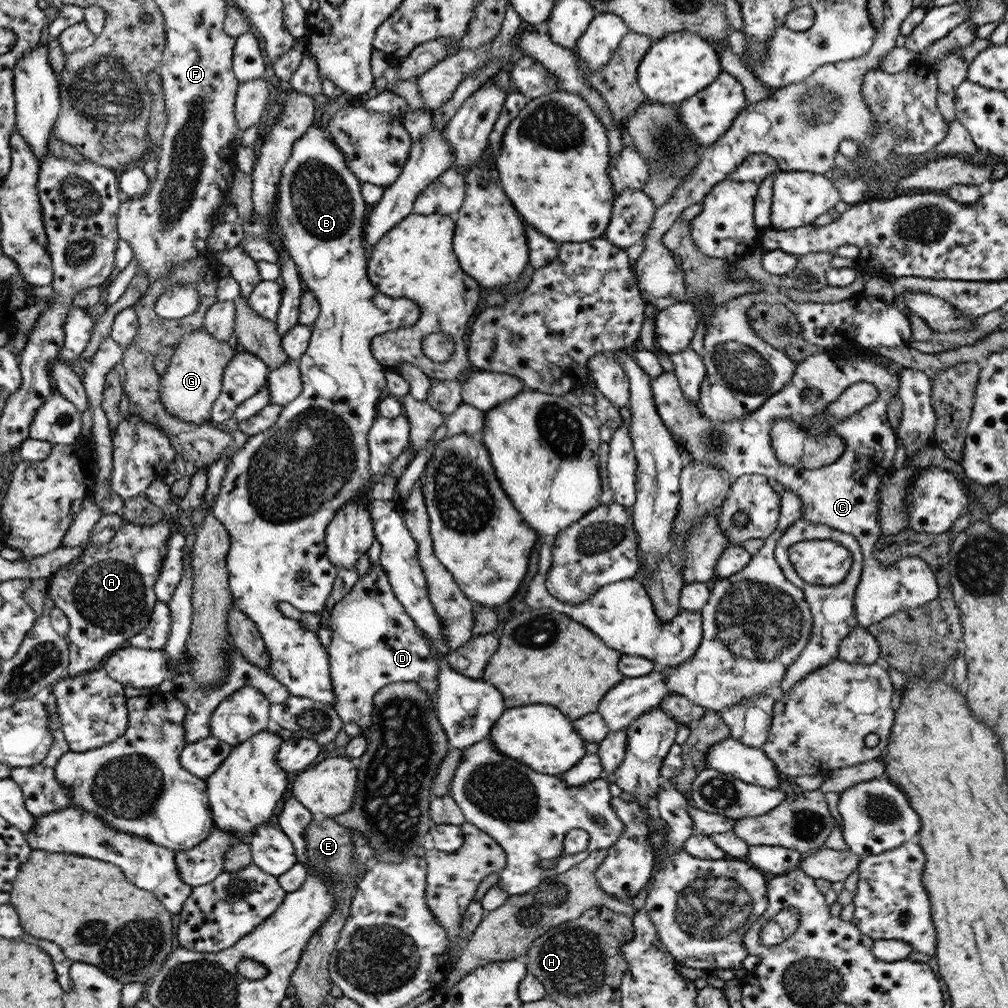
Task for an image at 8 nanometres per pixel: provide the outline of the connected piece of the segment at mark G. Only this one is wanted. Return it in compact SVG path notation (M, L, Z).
M196 329L183 336L175 347L171 365L160 376L160 402L172 416L182 422L204 426L211 419L215 402L223 393L223 376L227 365L235 359L238 347L229 342L220 342L211 332Z

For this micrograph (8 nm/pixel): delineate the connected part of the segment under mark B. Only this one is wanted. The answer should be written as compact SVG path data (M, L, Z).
M313 123L308 127L307 131L295 142L295 146L292 147L291 157L286 162L286 165L284 165L284 169L282 169L283 173L279 182L279 194L277 194L275 214L269 216L269 218L263 218L257 212L253 212L248 218L239 221L244 232L247 232L248 235L264 239L270 244L270 234L278 233L281 236L281 241L285 249L291 254L292 260L303 280L303 284L307 290L314 293L318 301L320 312L312 325L314 330L311 334L310 346L307 348L306 354L302 355L298 360L298 369L300 369L303 390L294 401L282 408L278 422L276 422L271 430L250 437L243 448L232 453L229 465L227 466L227 474L223 478L223 486L220 487L219 496L216 497L215 504L212 505L208 512L216 516L219 521L223 521L223 525L231 535L231 550L227 556L227 568L230 572L230 589L234 597L234 606L240 608L244 614L247 614L255 622L257 629L260 631L261 638L264 640L269 654L269 675L276 677L276 680L279 680L280 684L286 685L290 693L294 696L303 696L304 698L311 698L312 700L334 706L338 702L338 699L336 699L334 683L331 680L330 653L327 651L327 648L321 648L319 646L320 640L318 640L316 633L313 633L310 629L305 629L297 621L286 618L280 612L278 603L289 602L294 608L302 612L320 614L324 610L338 571L335 565L331 563L330 557L327 556L327 527L330 526L331 520L335 518L336 513L344 505L352 503L352 501L358 501L362 497L362 492L365 492L365 488L367 488L367 482L375 475L371 471L370 465L370 431L372 425L375 425L376 406L379 406L378 402L381 402L380 396L382 396L382 391L387 387L387 384L385 380L386 370L375 360L374 354L371 352L371 342L376 335L400 328L408 328L416 324L421 316L421 310L413 300L395 300L392 297L382 294L375 287L373 281L368 280L369 276L366 276L366 266L370 264L370 261L366 258L366 224L368 220L366 216L368 216L368 212L366 212L366 202L362 200L362 181L351 171L351 166L348 166L347 162L344 161L344 152L335 144L328 128L324 129L320 124Z

